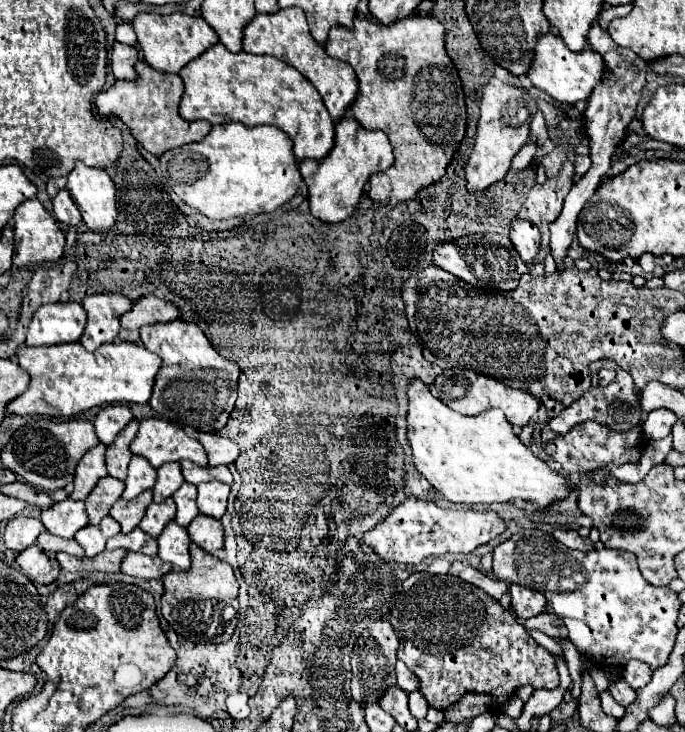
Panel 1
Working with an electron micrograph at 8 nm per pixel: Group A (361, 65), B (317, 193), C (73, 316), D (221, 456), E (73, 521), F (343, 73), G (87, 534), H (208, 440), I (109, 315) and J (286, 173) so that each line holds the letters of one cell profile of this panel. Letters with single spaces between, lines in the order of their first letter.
A
B
C
D H
E
F
G
I
J

